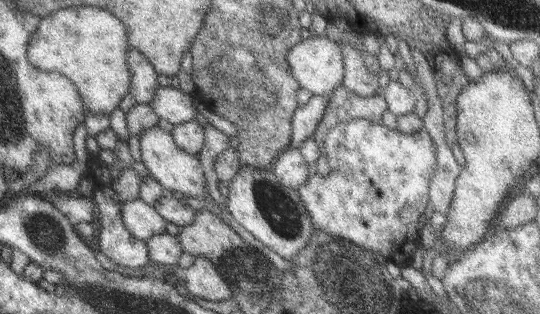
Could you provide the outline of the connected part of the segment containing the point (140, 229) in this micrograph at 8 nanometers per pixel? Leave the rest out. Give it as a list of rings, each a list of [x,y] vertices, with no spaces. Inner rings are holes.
[[[127,199],[121,203],[121,222],[132,238],[147,241],[157,234],[165,233],[165,220],[152,206],[137,199]]]

